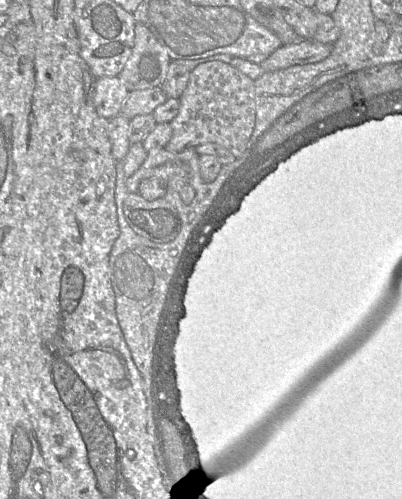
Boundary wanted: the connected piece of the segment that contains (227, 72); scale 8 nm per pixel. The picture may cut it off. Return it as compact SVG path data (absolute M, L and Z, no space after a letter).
M206 61L190 72L179 101L178 114L170 122L172 137L165 149L178 153L188 147L216 143L227 148L235 157L242 155L255 125L254 80L223 61Z

